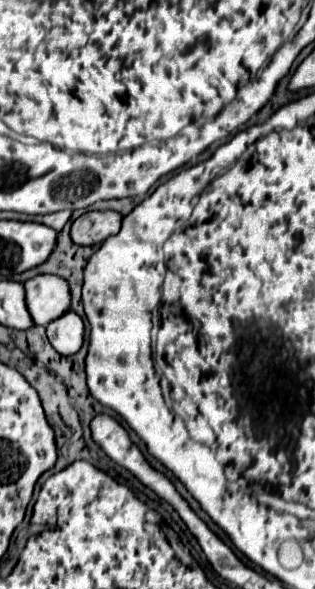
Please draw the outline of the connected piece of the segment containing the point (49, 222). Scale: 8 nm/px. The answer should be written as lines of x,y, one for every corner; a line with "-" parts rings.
62,210
62,212
56,212
56,214
46,214
46,216
30,216
28,220
30,222
40,222
40,224
46,224
46,226
50,226
50,228
54,228
56,232
58,230
62,230
64,228
64,224
68,222
68,218
70,218
70,210

